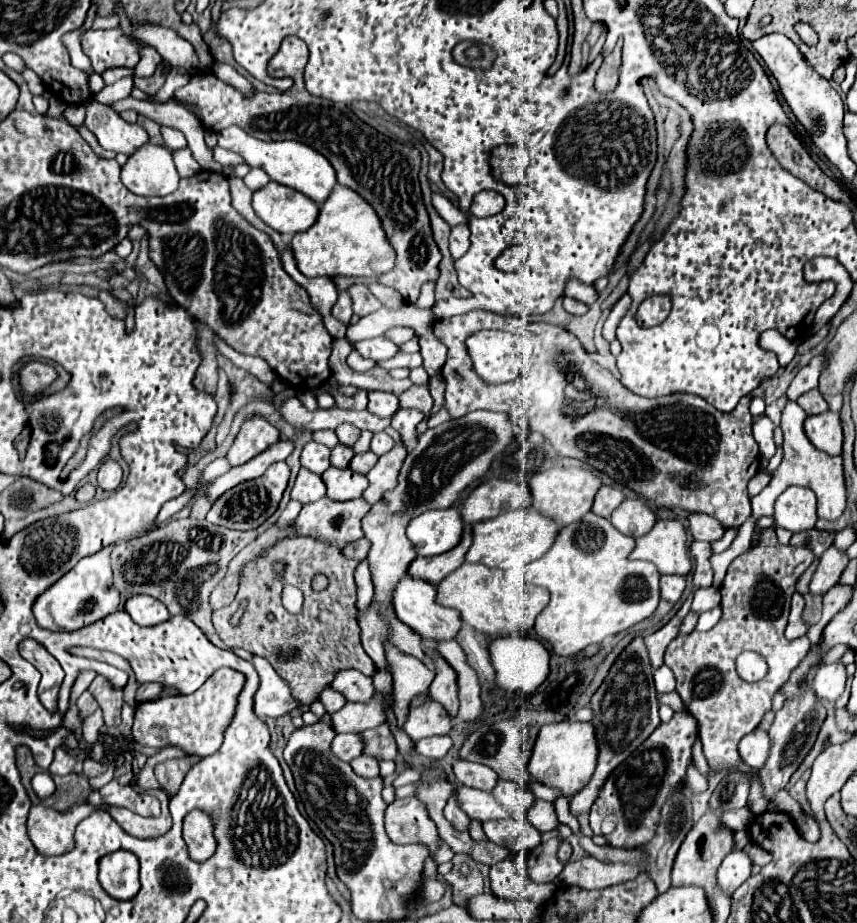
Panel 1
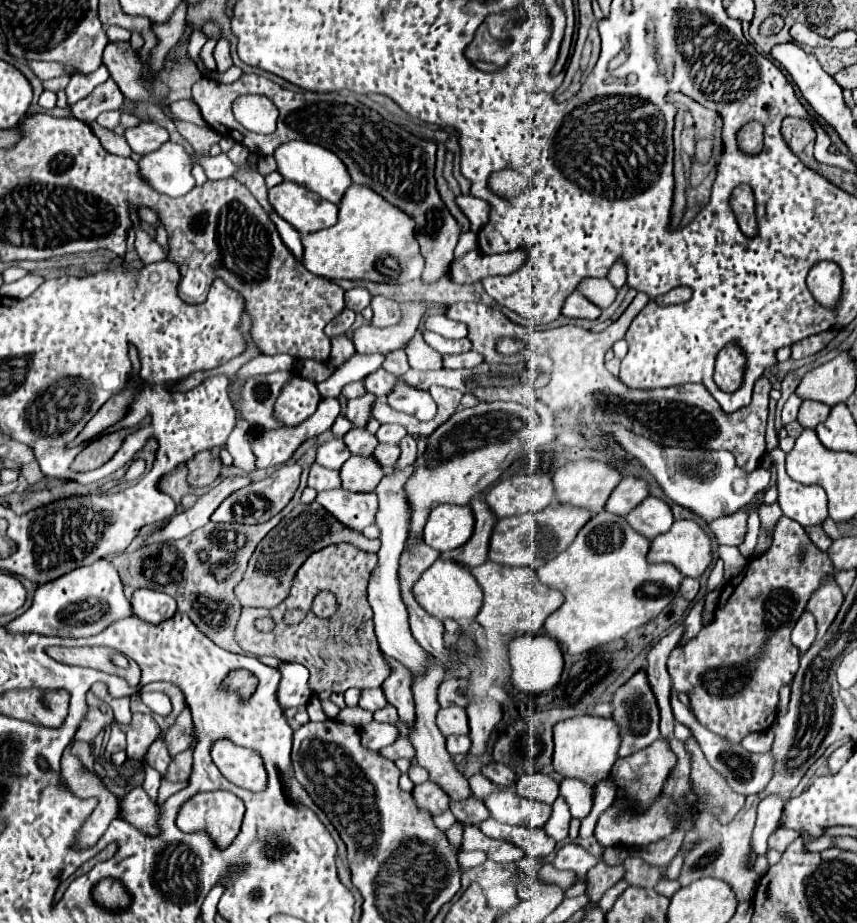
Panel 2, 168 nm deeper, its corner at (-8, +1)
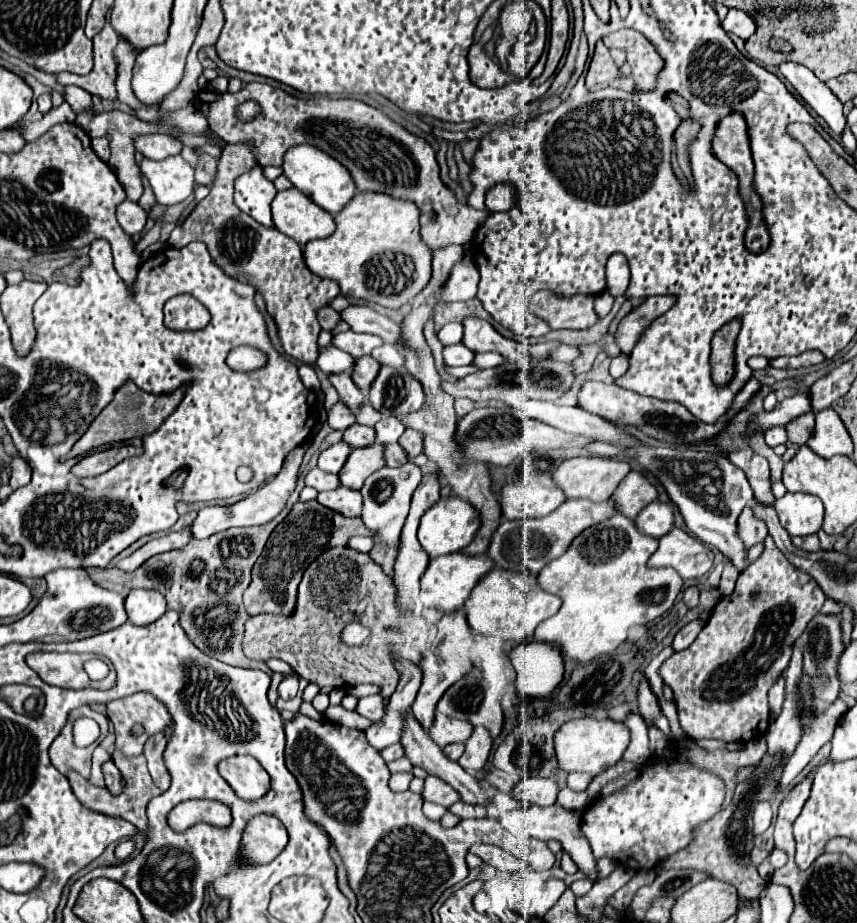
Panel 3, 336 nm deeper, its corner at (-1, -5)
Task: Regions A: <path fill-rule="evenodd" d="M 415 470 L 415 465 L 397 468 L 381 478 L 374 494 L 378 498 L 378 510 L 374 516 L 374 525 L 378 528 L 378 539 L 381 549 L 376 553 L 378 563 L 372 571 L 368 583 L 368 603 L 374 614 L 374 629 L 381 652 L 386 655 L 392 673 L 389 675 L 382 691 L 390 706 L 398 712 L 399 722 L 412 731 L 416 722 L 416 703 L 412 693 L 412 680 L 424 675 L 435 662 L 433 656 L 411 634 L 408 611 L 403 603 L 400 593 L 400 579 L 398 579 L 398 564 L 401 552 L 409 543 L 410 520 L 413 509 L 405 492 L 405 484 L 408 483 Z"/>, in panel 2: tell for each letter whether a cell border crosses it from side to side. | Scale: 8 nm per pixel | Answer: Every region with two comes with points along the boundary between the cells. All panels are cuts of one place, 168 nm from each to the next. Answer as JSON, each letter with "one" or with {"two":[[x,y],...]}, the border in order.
{"A":{"two":[[386,657],[392,657],[398,661],[413,678]]}}

